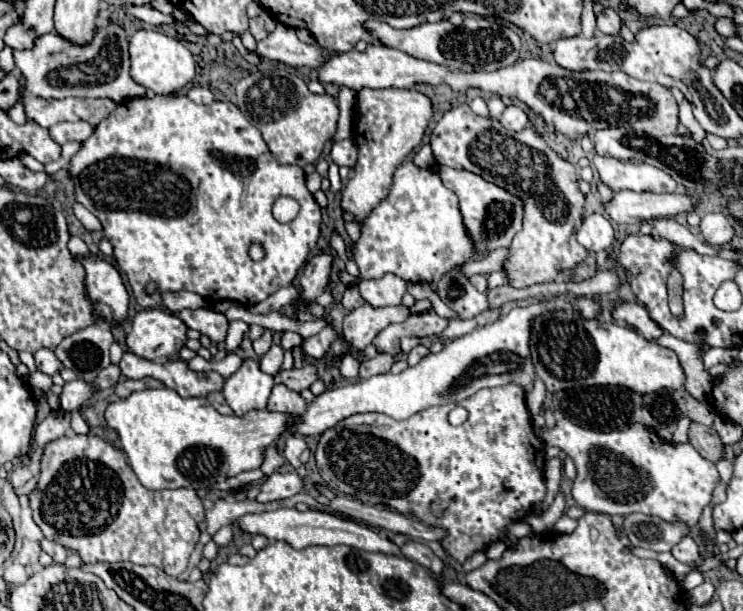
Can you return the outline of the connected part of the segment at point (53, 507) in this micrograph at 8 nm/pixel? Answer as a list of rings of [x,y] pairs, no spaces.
[[[92,434],[62,436],[44,448],[42,472],[30,494],[30,508],[42,534],[64,548],[76,550],[86,564],[134,562],[140,566],[158,566],[168,576],[180,576],[186,570],[188,558],[200,538],[198,522],[204,520],[202,500],[192,488],[146,490],[126,464],[124,454]]]

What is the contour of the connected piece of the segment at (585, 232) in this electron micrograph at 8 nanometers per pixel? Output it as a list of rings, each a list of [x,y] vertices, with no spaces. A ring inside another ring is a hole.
[[[602,214],[586,216],[578,230],[578,242],[590,252],[600,252],[610,248],[614,242],[614,230],[610,226],[610,220],[604,218]]]

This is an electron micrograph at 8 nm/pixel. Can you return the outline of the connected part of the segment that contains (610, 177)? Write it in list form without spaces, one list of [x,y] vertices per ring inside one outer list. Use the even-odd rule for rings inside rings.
[[[594,156],[594,166],[600,174],[600,180],[608,184],[614,192],[618,190],[634,190],[634,192],[654,192],[666,194],[676,190],[676,182],[658,168],[650,164],[632,164],[612,160],[608,156]]]

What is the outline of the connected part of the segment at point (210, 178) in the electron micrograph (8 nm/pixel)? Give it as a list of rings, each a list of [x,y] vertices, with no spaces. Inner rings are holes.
[[[174,94],[174,96],[154,96],[154,98],[132,98],[126,102],[120,102],[116,106],[116,110],[112,112],[112,116],[108,116],[108,120],[102,120],[90,138],[86,138],[80,146],[80,150],[72,156],[70,160],[70,178],[74,182],[74,196],[80,204],[84,204],[100,222],[102,222],[102,232],[104,236],[112,242],[114,246],[114,258],[120,266],[120,270],[126,274],[132,292],[136,296],[136,302],[142,308],[160,308],[162,306],[162,296],[164,292],[178,292],[178,290],[190,290],[196,292],[200,296],[208,296],[208,298],[216,298],[216,300],[232,300],[238,302],[246,308],[266,300],[270,294],[274,294],[276,290],[280,290],[282,286],[290,286],[300,270],[300,266],[304,266],[310,250],[316,246],[318,236],[320,236],[320,226],[322,226],[322,214],[320,214],[320,206],[314,200],[314,196],[308,192],[306,188],[306,174],[300,166],[280,166],[276,164],[276,158],[270,154],[262,134],[244,118],[244,114],[238,110],[238,106],[234,106],[232,102],[224,102],[224,100],[216,100],[208,106],[196,104],[192,102],[186,94]],[[278,196],[292,196],[298,204],[300,204],[300,212],[298,216],[288,222],[288,224],[280,224],[274,220],[272,216],[272,204]],[[252,242],[260,242],[266,250],[266,256],[260,262],[254,262],[248,256],[248,248]],[[148,280],[156,280],[158,282],[158,294],[156,296],[148,296],[144,292],[144,284]]]

